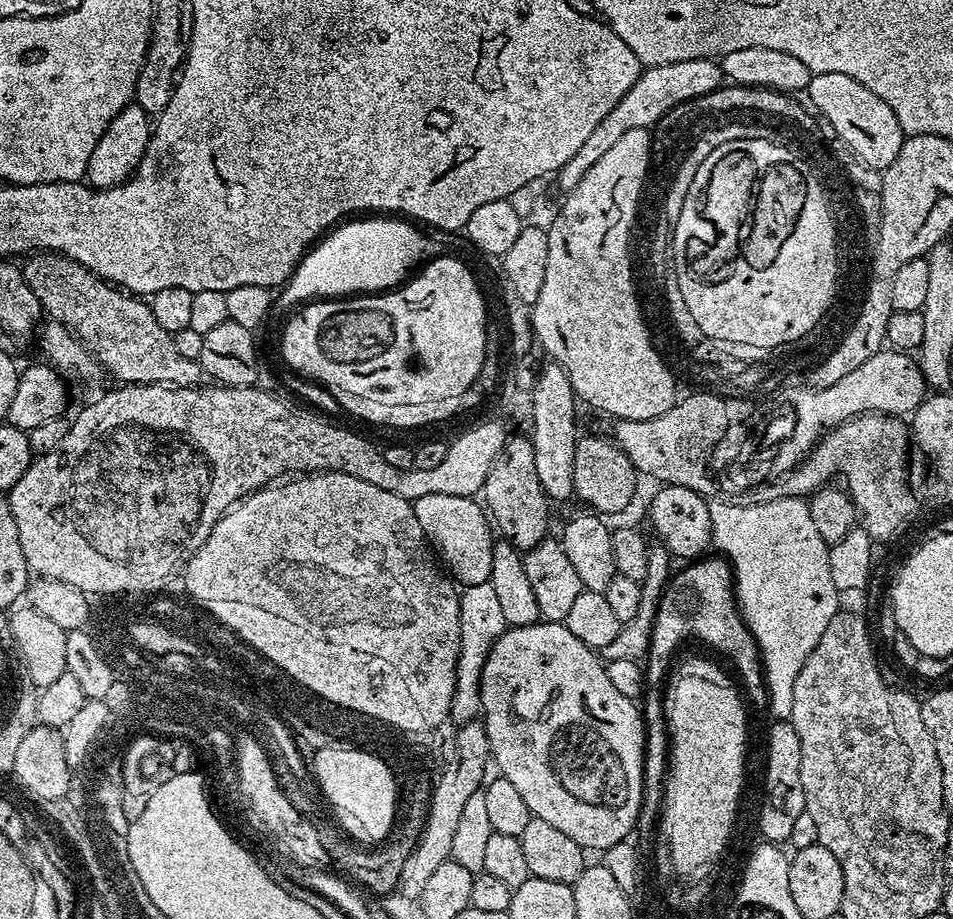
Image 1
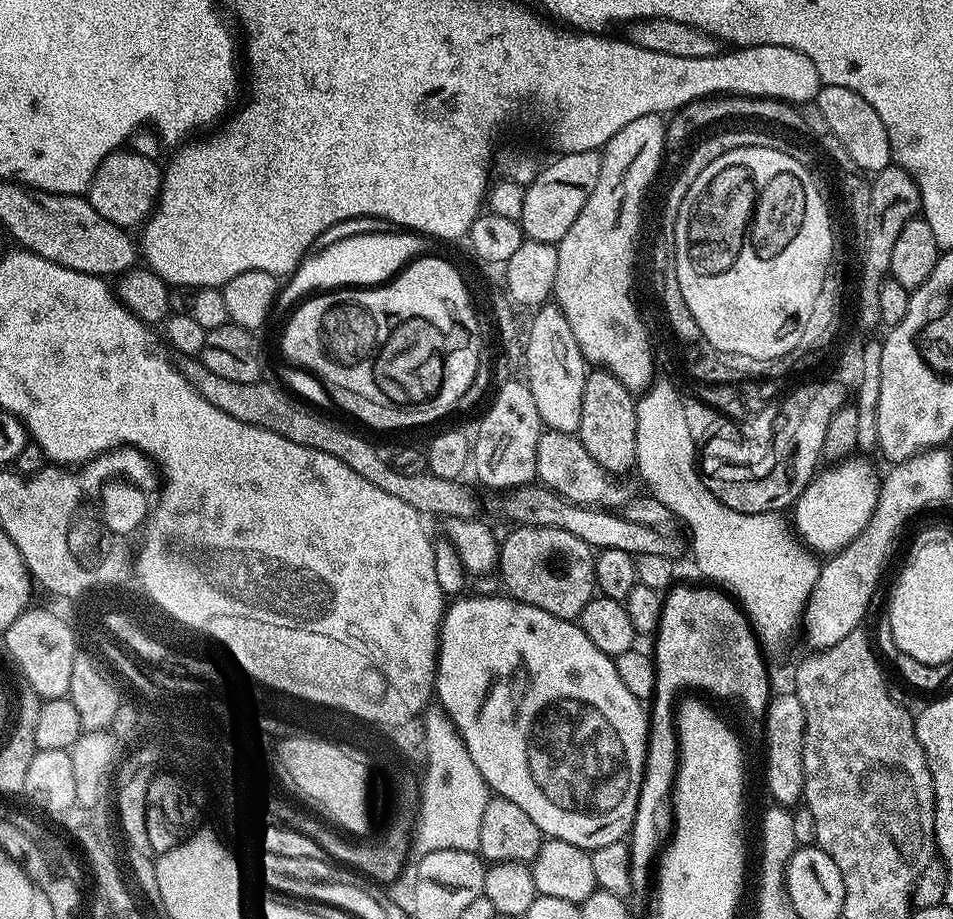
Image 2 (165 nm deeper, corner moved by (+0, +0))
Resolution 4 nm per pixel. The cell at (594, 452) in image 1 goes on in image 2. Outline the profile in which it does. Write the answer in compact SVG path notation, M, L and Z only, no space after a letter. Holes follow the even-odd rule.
M606 370L589 371L582 386L582 418L578 437L594 462L598 462L608 473L631 473L635 469L638 438L636 400L633 392Z

